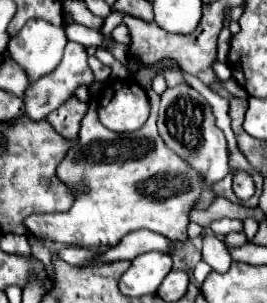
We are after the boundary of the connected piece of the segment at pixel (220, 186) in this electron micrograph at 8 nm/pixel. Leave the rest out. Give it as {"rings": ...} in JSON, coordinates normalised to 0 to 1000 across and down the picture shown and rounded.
{"rings":[[[858,571],[828,601],[813,601],[805,607],[805,640],[813,647],[843,647],[843,653],[858,653],[865,667],[895,667],[895,653],[880,647],[880,634],[873,634],[873,620],[865,620],[865,607],[873,607],[873,574]]]}

